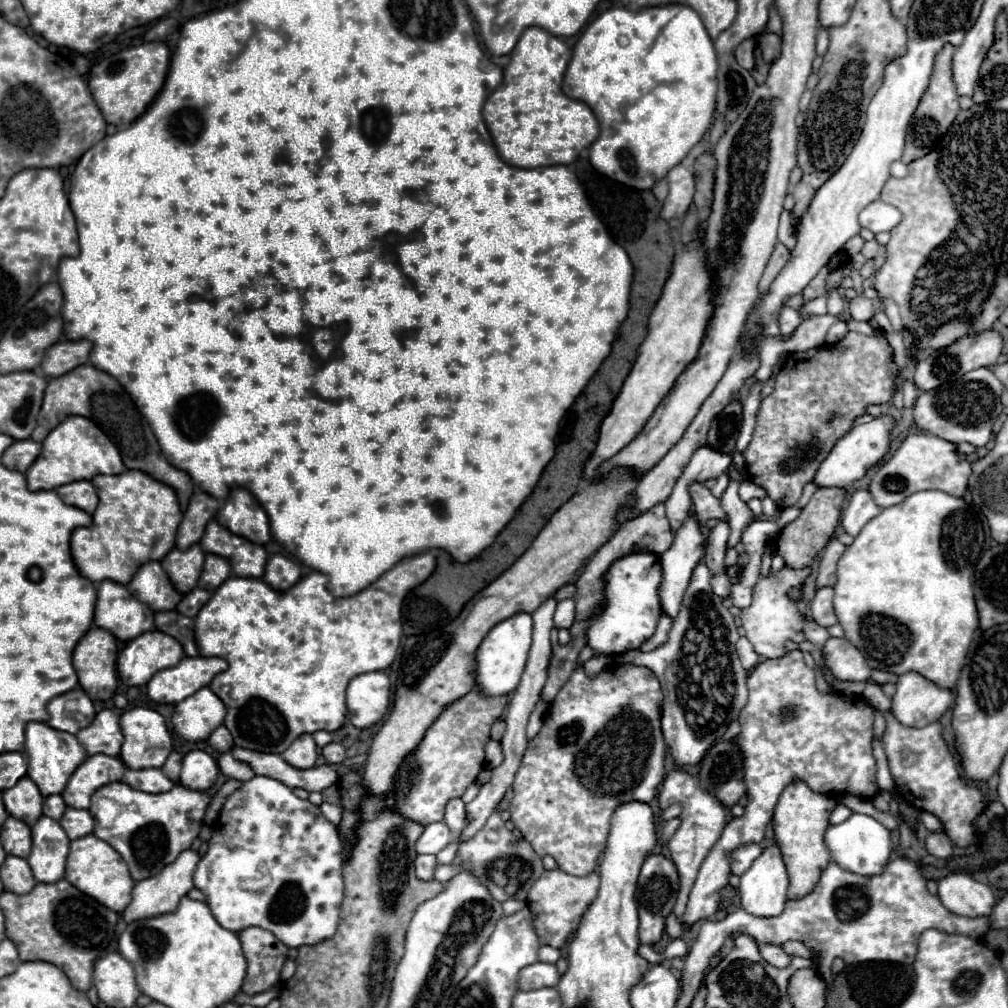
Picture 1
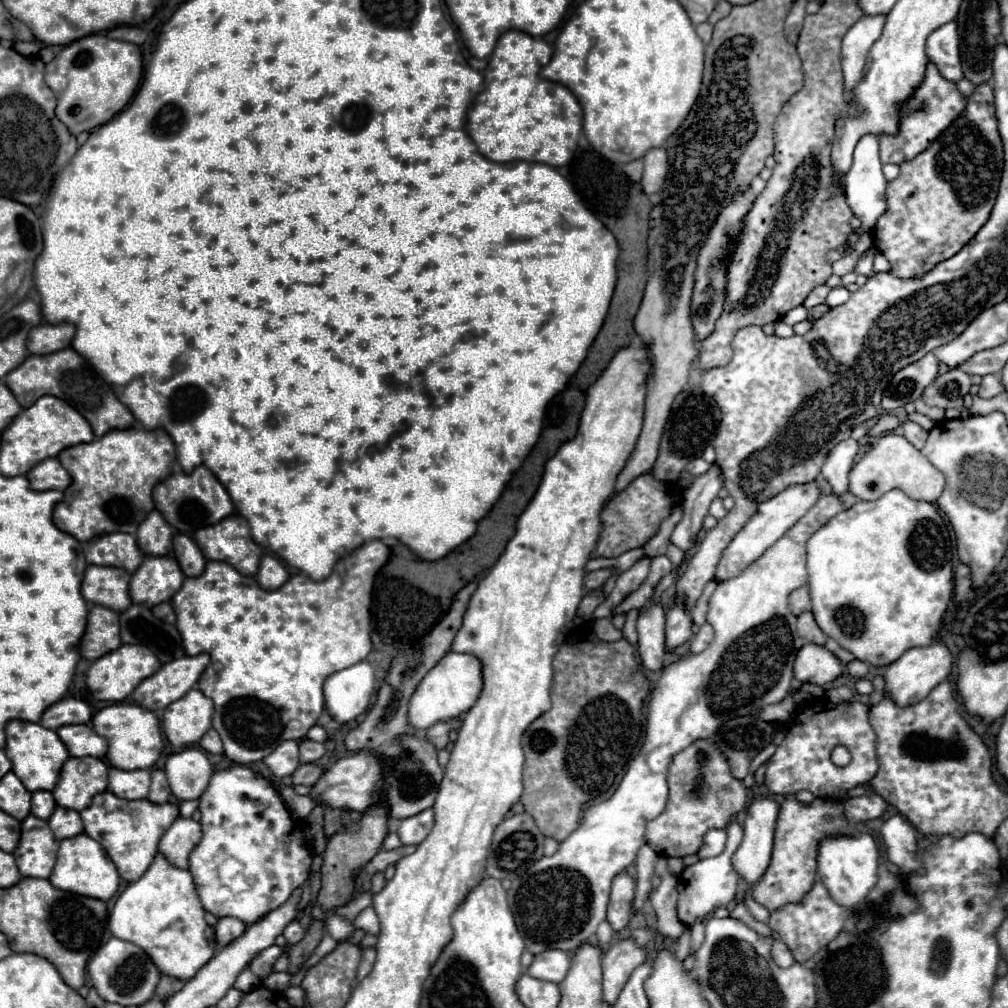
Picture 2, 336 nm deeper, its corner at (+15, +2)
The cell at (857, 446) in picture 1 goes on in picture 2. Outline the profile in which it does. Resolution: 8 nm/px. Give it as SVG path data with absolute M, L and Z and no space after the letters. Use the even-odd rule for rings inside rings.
M806 482L806 484L800 484L800 486L788 486L786 490L782 490L776 496L772 496L770 500L760 502L758 512L752 516L752 520L736 534L736 538L724 550L714 580L722 582L722 580L728 580L728 578L734 578L748 564L752 564L754 560L758 560L768 550L768 546L772 546L778 538L782 538L816 504L816 500L820 498L820 494L822 494L822 490L818 488L816 482Z

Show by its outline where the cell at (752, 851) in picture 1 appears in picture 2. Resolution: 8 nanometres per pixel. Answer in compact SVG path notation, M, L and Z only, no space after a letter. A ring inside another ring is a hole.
M710 830L704 836L704 846L698 850L700 858L708 858L708 856L718 856L726 846L726 832L724 830Z

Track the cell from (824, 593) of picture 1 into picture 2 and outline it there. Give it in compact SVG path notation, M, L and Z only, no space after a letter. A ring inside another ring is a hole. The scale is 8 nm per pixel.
M804 612L798 616L798 634L812 644L824 644L826 642L826 634L820 630L820 626L816 624L814 616L810 612Z

